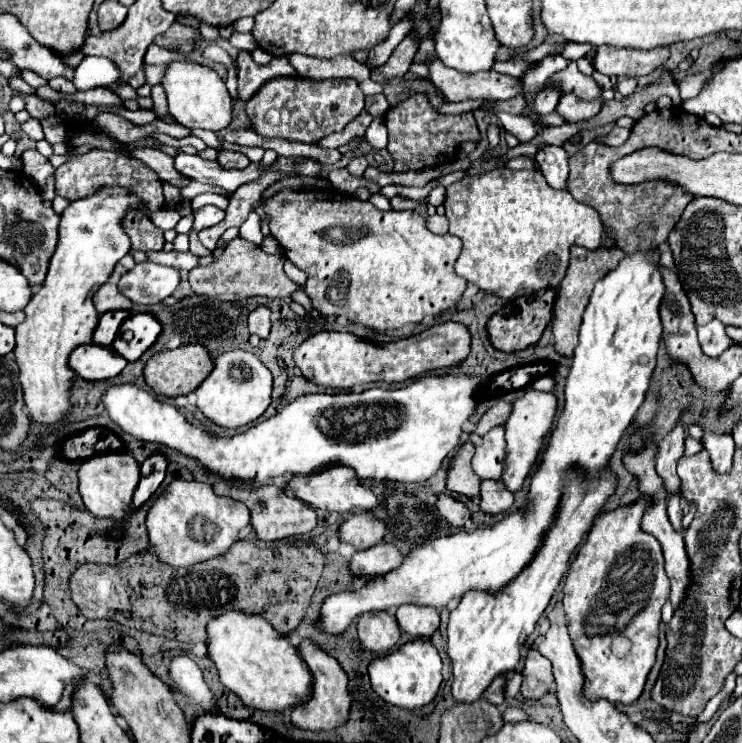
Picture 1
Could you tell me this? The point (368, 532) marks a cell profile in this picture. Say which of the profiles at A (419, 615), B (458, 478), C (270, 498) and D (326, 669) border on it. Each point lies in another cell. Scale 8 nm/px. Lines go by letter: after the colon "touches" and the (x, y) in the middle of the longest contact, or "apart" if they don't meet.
A: apart
B: apart
C: apart
D: apart

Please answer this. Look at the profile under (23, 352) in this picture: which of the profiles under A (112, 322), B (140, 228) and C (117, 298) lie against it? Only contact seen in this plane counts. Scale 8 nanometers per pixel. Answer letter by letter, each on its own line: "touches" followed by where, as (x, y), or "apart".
A: touches (94, 328)
B: touches (144, 215)
C: touches (94, 295)

